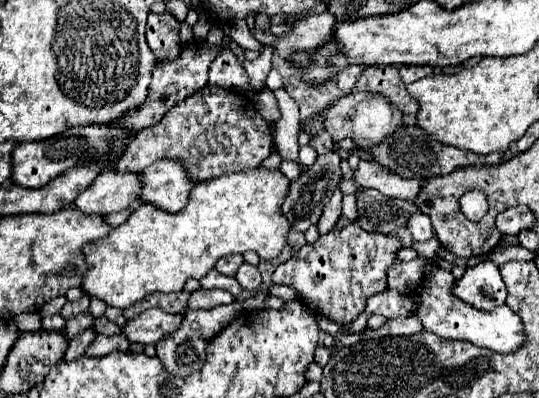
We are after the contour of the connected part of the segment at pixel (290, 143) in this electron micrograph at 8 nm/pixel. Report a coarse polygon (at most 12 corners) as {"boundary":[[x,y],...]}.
{"boundary":[[275,90],[281,120],[275,148],[285,160],[299,162],[299,106]]}

